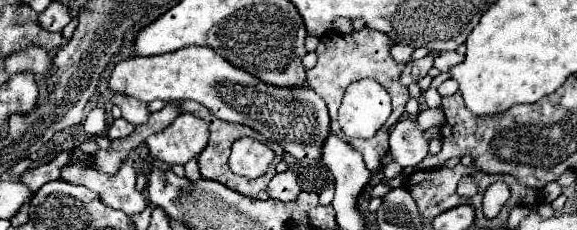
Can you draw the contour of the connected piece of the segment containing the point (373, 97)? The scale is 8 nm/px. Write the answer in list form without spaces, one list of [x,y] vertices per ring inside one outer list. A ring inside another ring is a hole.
[[[377,80],[353,82],[339,108],[339,126],[349,138],[373,138],[391,116],[391,98]]]

